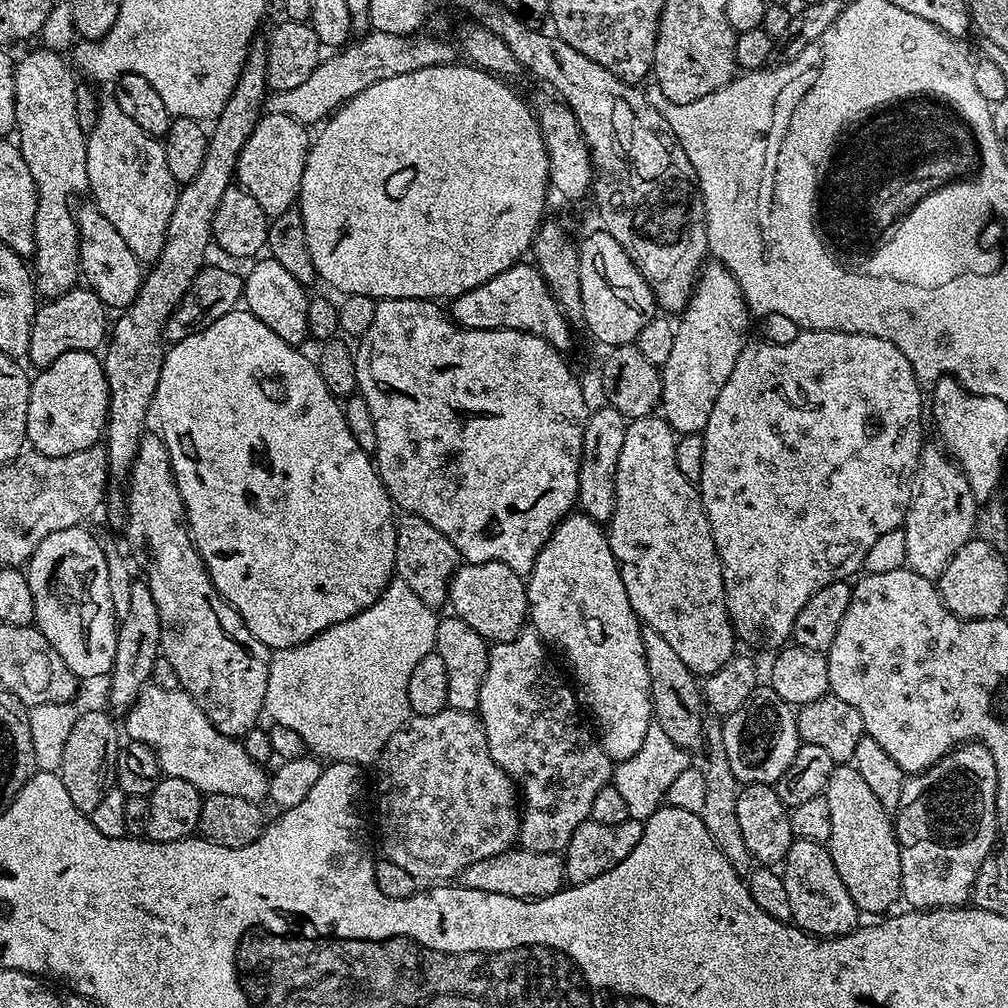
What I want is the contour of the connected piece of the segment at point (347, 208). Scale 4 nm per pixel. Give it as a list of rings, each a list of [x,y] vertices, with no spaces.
[[[455,62],[434,65],[413,73],[400,74],[374,82],[368,89],[343,103],[332,112],[330,119],[321,127],[320,137],[315,137],[306,158],[306,170],[302,174],[302,186],[298,207],[302,222],[306,226],[310,254],[314,258],[316,275],[344,296],[362,294],[371,300],[415,300],[451,301],[453,296],[466,294],[482,286],[490,278],[502,274],[510,266],[521,263],[532,247],[532,241],[545,219],[544,203],[550,195],[546,146],[540,133],[537,113],[511,88],[511,83],[501,77],[483,72],[475,64]]]

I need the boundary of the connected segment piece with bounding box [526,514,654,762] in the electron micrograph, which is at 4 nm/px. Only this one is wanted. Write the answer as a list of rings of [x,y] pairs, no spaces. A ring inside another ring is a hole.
[[[583,514],[567,516],[554,534],[550,534],[546,546],[542,546],[532,571],[527,573],[526,587],[531,627],[545,644],[555,651],[557,648],[572,667],[571,679],[583,703],[592,707],[600,723],[598,739],[604,753],[614,762],[632,758],[641,749],[647,728],[654,722],[652,679],[646,670],[646,654],[642,650],[642,625],[630,606],[630,598],[626,598],[620,565],[616,563],[605,529]]]

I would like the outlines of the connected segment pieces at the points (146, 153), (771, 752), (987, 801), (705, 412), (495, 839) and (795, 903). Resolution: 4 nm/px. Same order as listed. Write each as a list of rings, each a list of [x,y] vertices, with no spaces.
[[[108,94],[108,96],[101,95],[99,97],[99,104],[97,106],[97,125],[94,126],[93,132],[88,134],[87,137],[86,174],[88,175],[88,192],[90,193],[91,199],[94,201],[98,211],[102,214],[106,214],[106,219],[110,221],[110,226],[114,226],[114,230],[118,230],[118,234],[125,240],[126,246],[130,246],[130,250],[134,250],[134,254],[141,262],[155,262],[162,254],[162,246],[166,242],[166,230],[170,226],[170,214],[174,214],[176,193],[178,191],[176,179],[170,174],[170,166],[166,166],[166,154],[164,153],[163,143],[161,143],[157,137],[146,134],[146,130],[140,129],[140,127],[138,127],[138,125],[136,125],[120,107],[118,107],[116,97],[112,94]]]
[[[771,686],[756,687],[746,706],[727,716],[723,726],[730,770],[741,785],[775,785],[776,780],[782,778],[782,770],[790,766],[790,758],[794,758],[802,743],[796,729],[796,712],[793,705],[778,698]]]
[[[973,742],[971,744],[960,744],[957,748],[947,752],[942,759],[934,762],[926,770],[909,775],[904,782],[902,798],[894,809],[894,823],[897,842],[900,844],[901,852],[901,892],[903,903],[912,910],[927,910],[930,908],[958,908],[969,903],[972,895],[972,887],[978,878],[978,870],[982,870],[982,862],[986,862],[988,856],[993,855],[992,847],[996,844],[996,819],[997,800],[999,798],[998,770],[994,762],[994,754],[984,744]]]
[[[705,263],[688,305],[679,313],[674,347],[662,366],[664,385],[660,408],[673,432],[703,433],[706,422],[710,422],[710,410],[714,410],[714,402],[718,402],[718,394],[722,394],[722,386],[726,386],[734,362],[738,362],[738,354],[742,354],[750,342],[748,320],[748,303],[734,274],[730,274],[725,264]]]
[[[447,707],[433,716],[412,716],[386,742],[380,756],[374,761],[376,768],[376,828],[380,831],[380,848],[383,859],[398,862],[402,870],[408,871],[418,882],[448,882],[459,877],[460,871],[470,862],[482,862],[482,858],[494,858],[494,854],[502,854],[517,843],[520,834],[520,808],[518,807],[518,789],[510,777],[501,770],[498,762],[488,749],[484,727],[480,725],[479,715]]]
[[[793,839],[782,862],[782,877],[792,911],[791,923],[803,932],[810,936],[845,936],[861,927],[862,913],[856,908],[854,899],[850,898],[825,845]]]

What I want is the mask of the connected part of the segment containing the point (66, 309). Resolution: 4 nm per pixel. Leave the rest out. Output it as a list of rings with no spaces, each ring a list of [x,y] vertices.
[[[77,286],[66,294],[53,296],[47,302],[41,303],[36,309],[36,317],[32,319],[30,330],[30,346],[28,347],[27,363],[33,364],[33,369],[49,368],[54,361],[62,358],[67,352],[96,352],[105,343],[106,333],[110,328],[110,316],[104,307],[104,301],[87,286]]]

